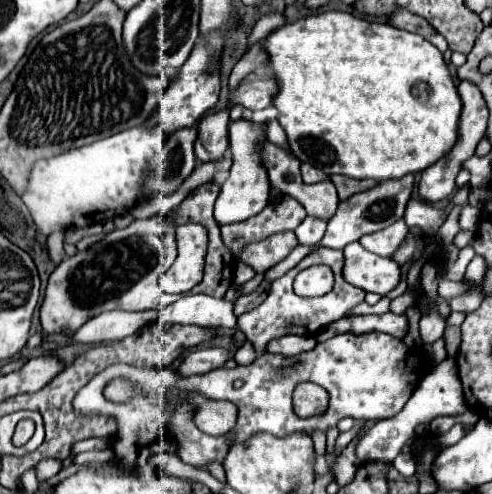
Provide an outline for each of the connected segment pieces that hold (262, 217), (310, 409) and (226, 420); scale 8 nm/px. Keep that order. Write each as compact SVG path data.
M283 197L279 203L267 205L257 217L251 217L243 223L221 227L221 237L229 251L237 257L247 243L261 241L285 229L295 229L303 219L305 219L303 205L299 205L291 197Z
M301 383L297 385L295 393L293 393L293 405L295 405L295 413L299 417L311 417L317 413L323 413L323 409L327 407L327 391L319 385L313 383Z
M199 399L199 411L197 411L197 427L199 429L213 429L213 435L225 435L229 429L235 427L237 409L233 403L219 401L219 403L201 403Z

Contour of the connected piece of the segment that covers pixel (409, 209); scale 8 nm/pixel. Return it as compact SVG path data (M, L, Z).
M411 199L406 205L404 220L407 227L409 229L419 227L423 231L423 235L435 235L441 229L441 225L445 223L445 219L447 219L445 209L431 207L431 205L421 203L417 199Z

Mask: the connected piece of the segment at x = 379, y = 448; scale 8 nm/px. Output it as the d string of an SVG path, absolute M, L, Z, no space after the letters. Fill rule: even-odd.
M445 359L439 365L435 365L419 381L417 389L413 391L411 399L407 401L407 405L403 407L401 413L397 413L391 419L377 421L377 425L373 425L371 429L367 429L363 433L363 437L355 445L355 455L361 463L367 463L367 461L391 463L401 453L401 447L407 443L407 439L413 437L417 425L431 423L435 417L441 417L441 415L461 415L465 411L467 411L467 405L463 401L463 389L461 389L461 383L459 383L455 359Z

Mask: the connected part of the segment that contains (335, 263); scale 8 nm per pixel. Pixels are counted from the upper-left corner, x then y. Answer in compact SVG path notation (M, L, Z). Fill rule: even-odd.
M319 249L319 251L311 253L299 265L295 265L291 271L287 271L283 277L279 277L279 279L275 279L271 283L271 291L269 291L267 299L257 309L253 309L249 313L243 313L237 319L239 329L243 331L245 339L253 343L257 355L263 355L265 353L265 347L267 347L267 343L271 339L277 339L277 337L283 337L283 335L307 335L309 331L319 331L327 323L333 323L335 319L341 319L349 309L353 309L357 303L363 301L365 291L363 289L357 289L357 287L353 287L353 285L349 285L349 283L343 281L341 265L343 265L343 251ZM315 263L323 263L323 265L327 265L327 267L333 269L335 287L327 295L323 295L323 297L299 297L299 295L295 295L293 293L295 273L299 273L305 267L311 267Z

